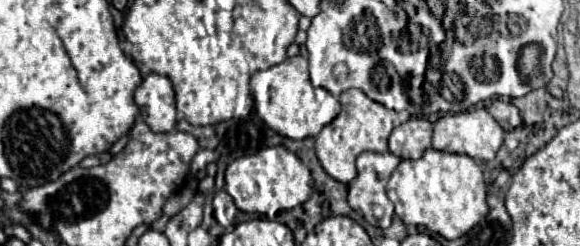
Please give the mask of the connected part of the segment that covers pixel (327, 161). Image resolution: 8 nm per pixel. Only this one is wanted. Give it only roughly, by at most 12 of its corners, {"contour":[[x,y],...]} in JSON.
{"contour":[[359,89],[315,137],[321,167],[339,183],[357,177],[363,151],[385,153],[409,109],[389,109]]}

